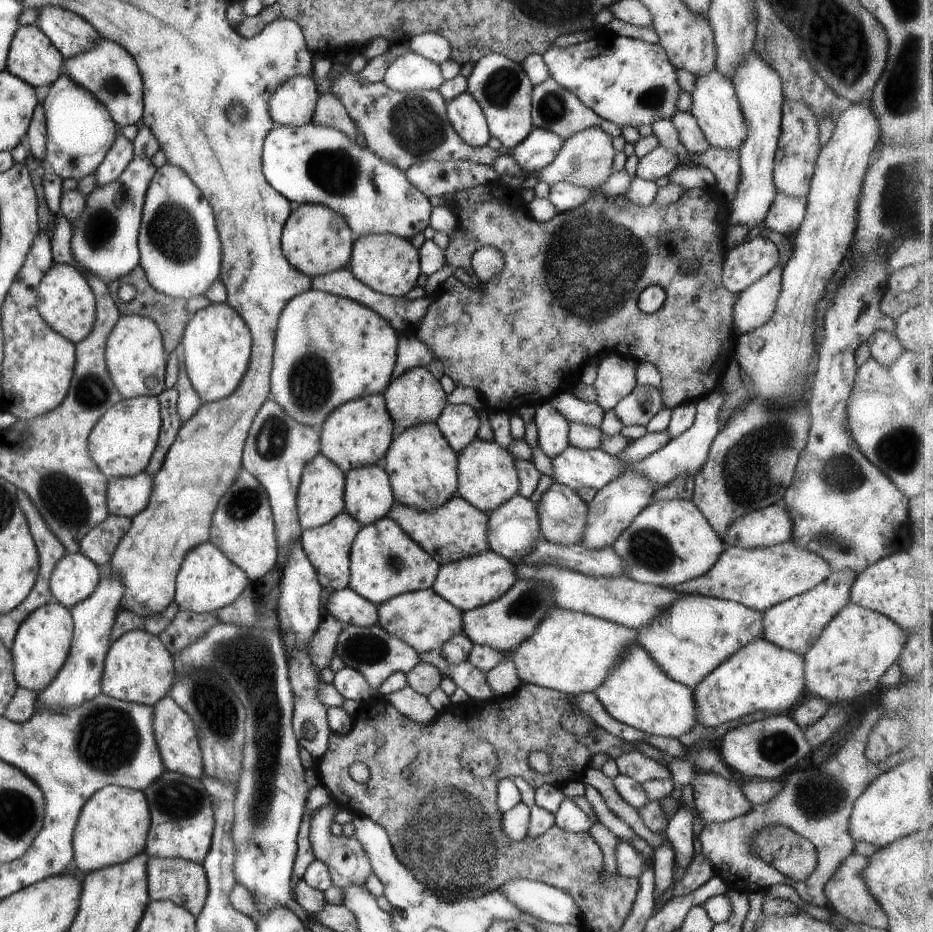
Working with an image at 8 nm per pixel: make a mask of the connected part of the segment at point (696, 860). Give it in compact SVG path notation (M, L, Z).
M702 852L693 853L692 862L688 864L684 876L682 876L682 878L676 882L676 886L674 886L674 892L672 892L674 898L686 896L694 892L694 890L706 884L706 882L715 875L712 862L710 862Z

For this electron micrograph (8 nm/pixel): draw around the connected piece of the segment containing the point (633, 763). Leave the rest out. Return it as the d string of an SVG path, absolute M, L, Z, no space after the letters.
M636 749L624 752L615 759L620 775L626 775L638 783L647 783L654 779L673 780L667 765L648 758Z

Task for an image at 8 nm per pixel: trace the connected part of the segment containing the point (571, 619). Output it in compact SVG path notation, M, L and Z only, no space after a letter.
M556 607L552 608L552 612L548 612L548 616L536 626L532 636L528 640L524 640L518 648L512 648L510 652L500 652L495 648L473 644L468 660L480 672L488 672L494 666L498 666L502 660L510 658L516 664L518 678L522 683L532 683L573 696L580 693L594 693L594 690L608 678L610 668L614 668L618 664L620 656L624 656L624 652L628 650L628 644L639 644L638 629L628 628L592 615Z

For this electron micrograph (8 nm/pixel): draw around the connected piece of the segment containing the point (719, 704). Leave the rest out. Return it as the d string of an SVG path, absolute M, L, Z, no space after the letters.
M763 637L748 642L728 660L713 668L695 686L694 702L698 722L716 728L752 712L769 712L772 715L788 709L787 713L790 713L806 691L804 662L800 654L777 647Z

